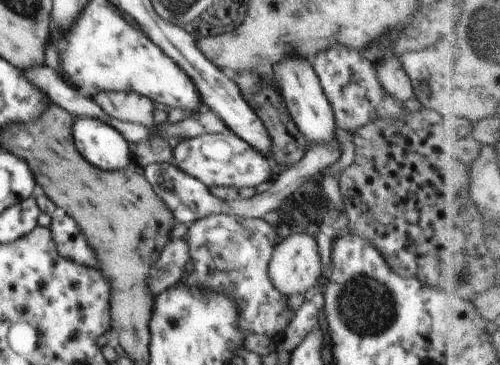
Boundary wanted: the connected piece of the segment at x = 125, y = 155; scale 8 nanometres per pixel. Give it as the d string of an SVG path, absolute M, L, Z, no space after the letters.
M76 118L72 125L72 136L80 156L100 170L121 171L133 163L129 143L106 123Z

